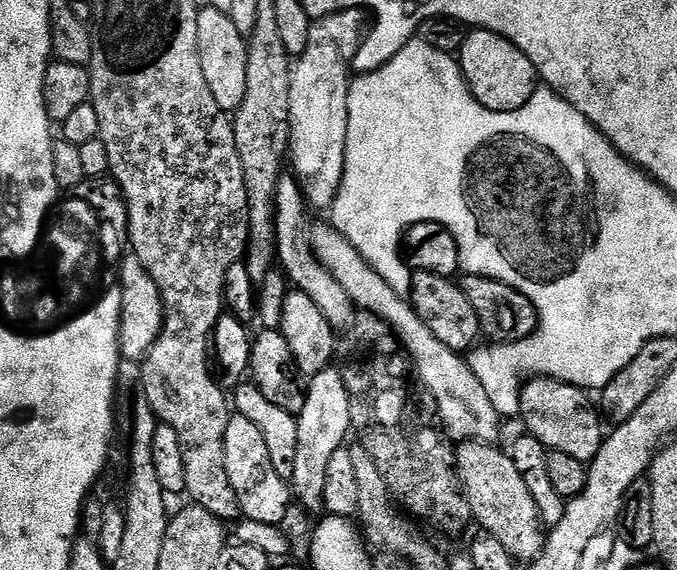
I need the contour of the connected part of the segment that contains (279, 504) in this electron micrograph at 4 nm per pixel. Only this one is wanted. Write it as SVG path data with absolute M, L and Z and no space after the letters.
M233 415L223 454L243 515L254 522L283 525L289 508L294 504L293 489L273 460L262 430L254 422Z

